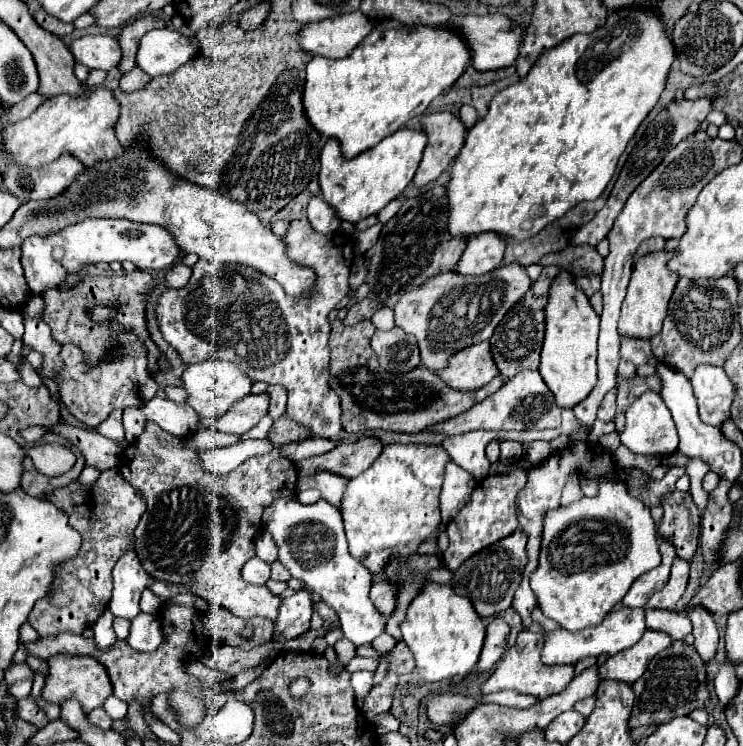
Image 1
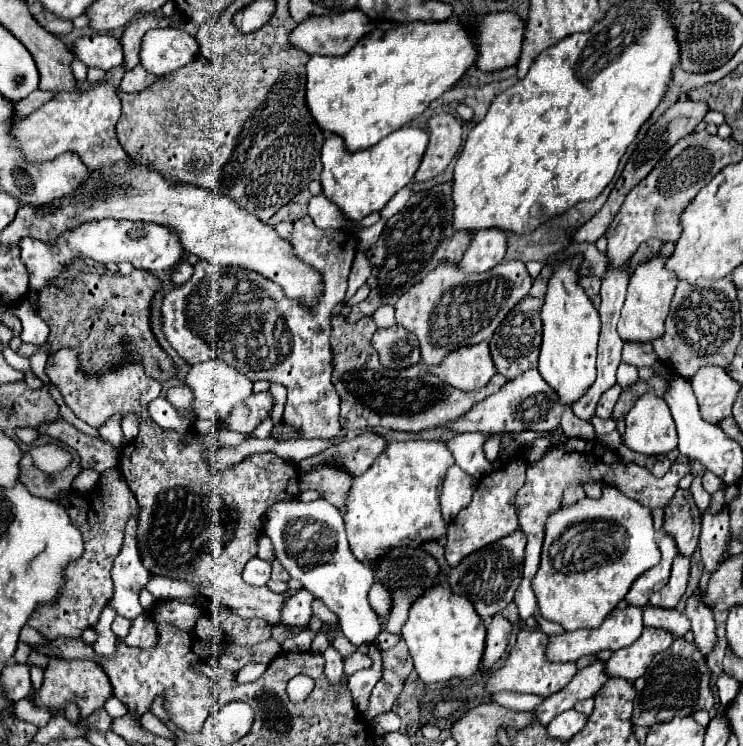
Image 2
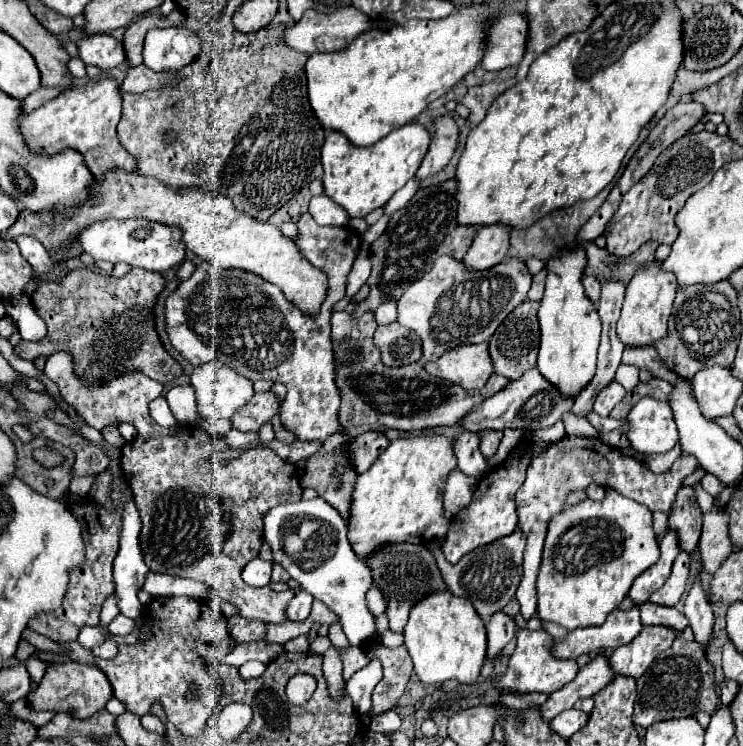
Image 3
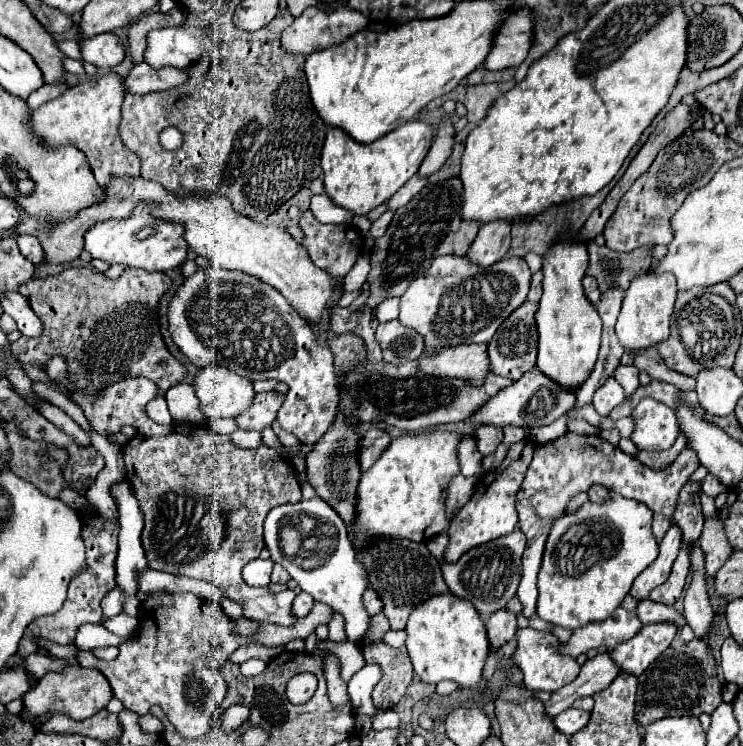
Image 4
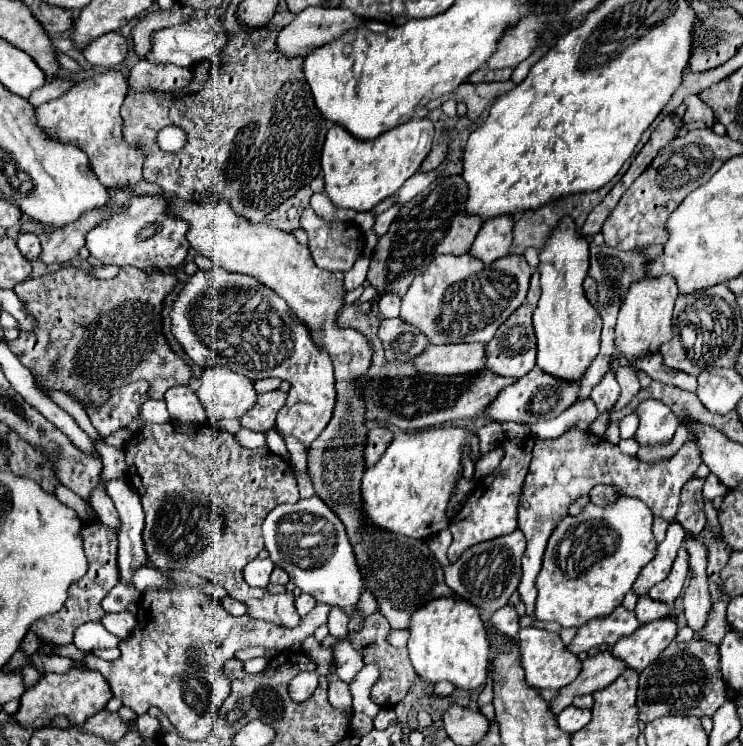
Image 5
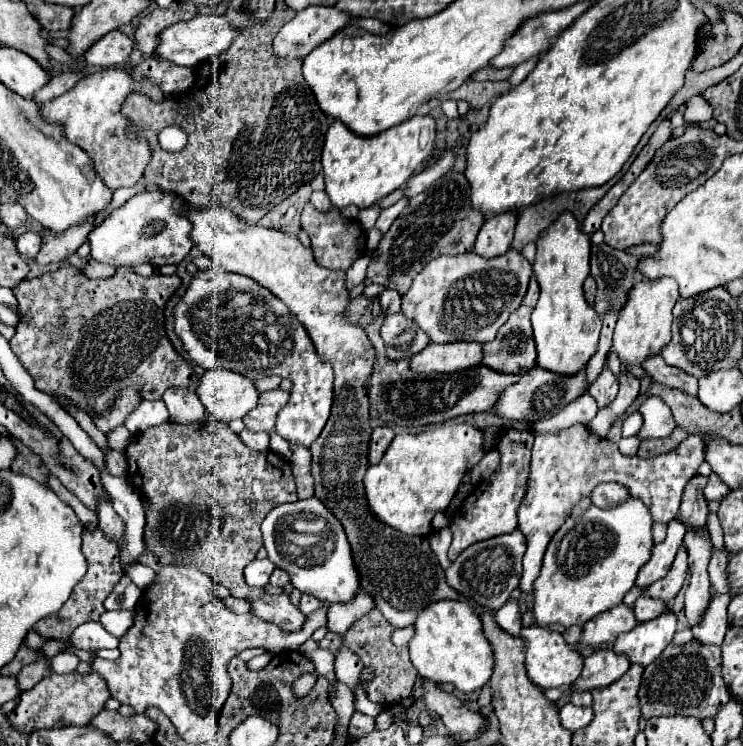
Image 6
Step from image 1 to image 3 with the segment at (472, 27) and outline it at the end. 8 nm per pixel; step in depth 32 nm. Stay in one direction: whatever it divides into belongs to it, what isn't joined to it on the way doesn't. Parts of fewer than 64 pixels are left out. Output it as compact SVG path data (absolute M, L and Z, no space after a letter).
M500 14L494 16L492 28L488 28L488 52L482 60L484 70L504 70L508 66L518 66L524 58L524 50L528 46L528 18L524 14Z

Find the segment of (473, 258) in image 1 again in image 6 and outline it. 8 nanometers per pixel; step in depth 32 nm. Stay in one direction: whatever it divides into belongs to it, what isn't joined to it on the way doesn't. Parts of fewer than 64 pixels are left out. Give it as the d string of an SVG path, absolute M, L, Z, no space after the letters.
M514 210L488 216L484 226L480 228L474 252L484 258L504 254L512 244L516 220L518 220L518 212L514 212Z

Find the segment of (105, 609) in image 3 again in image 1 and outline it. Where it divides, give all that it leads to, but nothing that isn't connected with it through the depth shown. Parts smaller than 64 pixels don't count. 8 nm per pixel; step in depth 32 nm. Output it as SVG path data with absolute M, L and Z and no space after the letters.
M106 608L102 612L102 616L100 616L100 620L96 620L96 624L92 626L94 640L96 640L96 648L98 650L104 650L106 652L116 642L116 634L112 632L112 620L114 620L114 614L110 612L110 608Z

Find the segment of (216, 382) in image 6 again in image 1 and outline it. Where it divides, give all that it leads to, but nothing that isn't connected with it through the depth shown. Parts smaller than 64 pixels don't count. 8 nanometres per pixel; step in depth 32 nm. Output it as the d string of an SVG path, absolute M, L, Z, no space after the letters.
M206 360L200 364L190 364L188 370L182 376L184 380L184 388L188 390L190 398L188 404L196 410L196 414L200 418L220 418L228 412L228 408L232 404L236 404L240 398L250 394L252 382L248 380L248 376L244 376L244 372L240 372L240 368L234 368L234 364L224 362L224 360Z

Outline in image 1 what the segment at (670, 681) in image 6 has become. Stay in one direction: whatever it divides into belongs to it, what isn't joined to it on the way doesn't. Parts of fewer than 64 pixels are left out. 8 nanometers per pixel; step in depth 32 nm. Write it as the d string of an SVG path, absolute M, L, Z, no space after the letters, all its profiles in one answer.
M676 640L670 648L662 650L648 666L648 670L632 684L632 690L636 694L630 728L638 726L654 726L672 720L674 716L688 716L692 710L708 708L710 706L710 694L706 688L708 672L706 666L696 652L692 644L686 644L684 640Z

